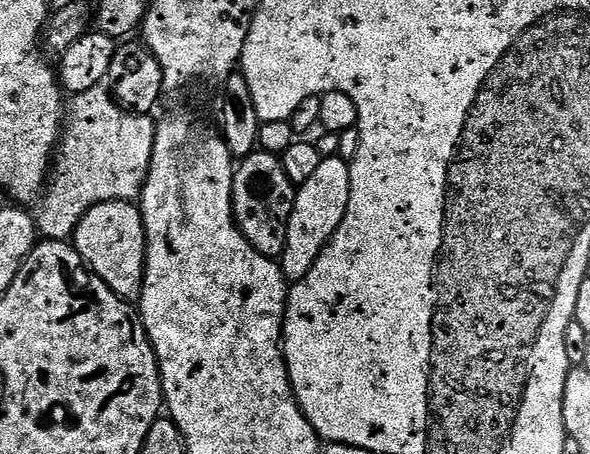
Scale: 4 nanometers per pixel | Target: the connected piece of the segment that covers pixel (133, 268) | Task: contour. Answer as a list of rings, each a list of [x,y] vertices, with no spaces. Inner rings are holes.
[[[112,200],[89,208],[87,214],[77,224],[73,245],[89,265],[89,271],[94,272],[114,294],[130,302],[140,301],[145,277],[145,227],[140,209],[132,201]]]

